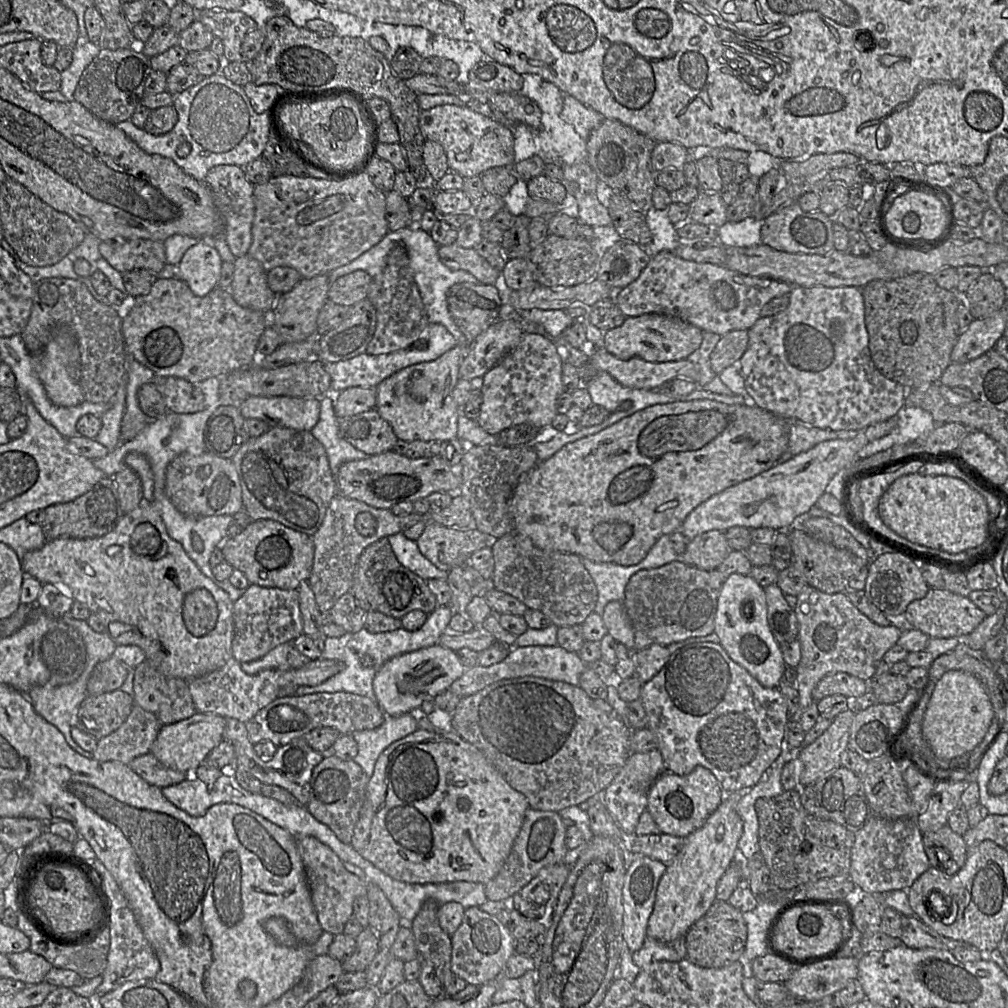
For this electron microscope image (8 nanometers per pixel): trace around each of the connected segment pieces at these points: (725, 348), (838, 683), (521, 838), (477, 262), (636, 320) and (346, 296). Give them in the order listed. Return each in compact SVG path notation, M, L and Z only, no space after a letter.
M734 330L721 336L710 355L712 371L719 374L727 367L739 362L748 346L748 331Z
M844 672L828 674L823 677L812 691L815 702L824 697L841 694L846 697L859 697L867 692L865 680Z
M527 809L521 830L504 865L495 877L485 884L487 899L506 900L527 885L542 868L569 862L570 850L565 842L566 828L567 825L557 812Z
M456 242L441 245L438 249L443 264L452 270L464 270L476 277L482 284L500 284L501 272L494 268L474 248L464 248Z
M643 314L626 317L624 323L604 332L602 347L622 360L633 357L648 362L663 363L685 360L701 345L703 331L679 318L662 314Z
M363 270L345 274L331 283L328 301L342 306L353 306L367 299L372 281L373 277Z

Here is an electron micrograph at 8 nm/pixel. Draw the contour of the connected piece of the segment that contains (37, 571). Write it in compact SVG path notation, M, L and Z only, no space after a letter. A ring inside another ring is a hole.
M151 501L124 514L110 532L100 537L47 541L42 548L25 553L22 568L25 575L42 584L56 584L85 604L108 625L106 633L116 645L140 647L146 661L168 677L188 682L222 667L232 658L233 601L201 572L183 546L168 535L161 514Z

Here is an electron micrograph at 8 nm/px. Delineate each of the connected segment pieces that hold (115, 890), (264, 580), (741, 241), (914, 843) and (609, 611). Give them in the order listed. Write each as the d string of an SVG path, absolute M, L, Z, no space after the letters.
M84 859L91 872L98 892L101 905L102 920L101 932L108 928L110 934L110 947L107 955L107 965L102 973L102 982L96 988L99 996L110 992L125 982L141 979L155 979L160 970L159 960L152 947L146 940L134 913L121 892L118 884L107 868L98 860Z
M270 519L253 520L243 531L225 539L217 548L222 550L225 561L232 565L234 569L241 571L250 584L280 589L297 589L302 581L309 578L315 553L312 536Z
M752 215L738 222L726 222L718 228L717 242L725 248L757 246L762 243L764 220Z
M876 817L854 832L849 878L862 892L887 894L907 890L931 866L924 851L923 834L912 818Z
M610 601L601 615L608 634L616 642L624 644L627 648L635 650L634 629L626 613L624 602Z

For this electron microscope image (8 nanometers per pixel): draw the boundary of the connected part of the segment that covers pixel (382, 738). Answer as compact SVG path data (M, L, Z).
M385 714L385 719L379 727L355 731L351 734L358 745L358 753L353 760L370 778L380 754L393 742L415 732L417 729L418 720L410 714L398 717Z

